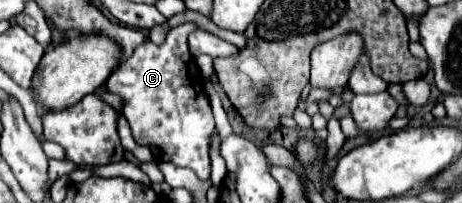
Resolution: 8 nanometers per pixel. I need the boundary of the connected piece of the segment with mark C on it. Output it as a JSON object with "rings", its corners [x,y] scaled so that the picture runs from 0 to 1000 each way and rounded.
{"rings":[[[398,113],[364,153],[359,202],[351,222],[333,222],[329,202],[316,202],[303,222],[290,271],[229,399],[229,429],[238,458],[260,468],[273,517],[268,517],[268,576],[281,606],[286,665],[299,714],[325,724],[329,764],[351,793],[368,793],[385,823],[407,823],[416,833],[433,882],[455,872],[455,655],[463,645],[463,567],[455,537],[455,498],[442,468],[442,419],[433,350],[424,330],[420,281],[407,251],[407,172],[429,143],[424,113]]]}

